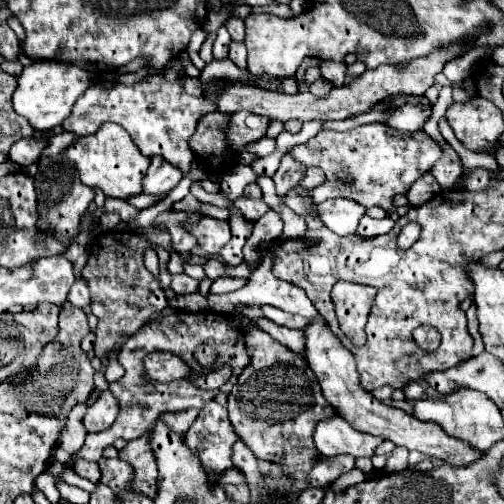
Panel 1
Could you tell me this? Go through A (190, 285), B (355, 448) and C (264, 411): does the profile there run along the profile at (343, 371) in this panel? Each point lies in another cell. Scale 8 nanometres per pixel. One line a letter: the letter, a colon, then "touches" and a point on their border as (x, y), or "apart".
A: apart
B: touches (355, 427)
C: touches (317, 380)

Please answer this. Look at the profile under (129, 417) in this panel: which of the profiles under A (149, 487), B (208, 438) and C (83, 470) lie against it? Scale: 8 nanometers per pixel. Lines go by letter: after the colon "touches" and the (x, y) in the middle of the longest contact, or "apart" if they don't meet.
A: touches (137, 437)
B: touches (206, 404)
C: touches (85, 460)

